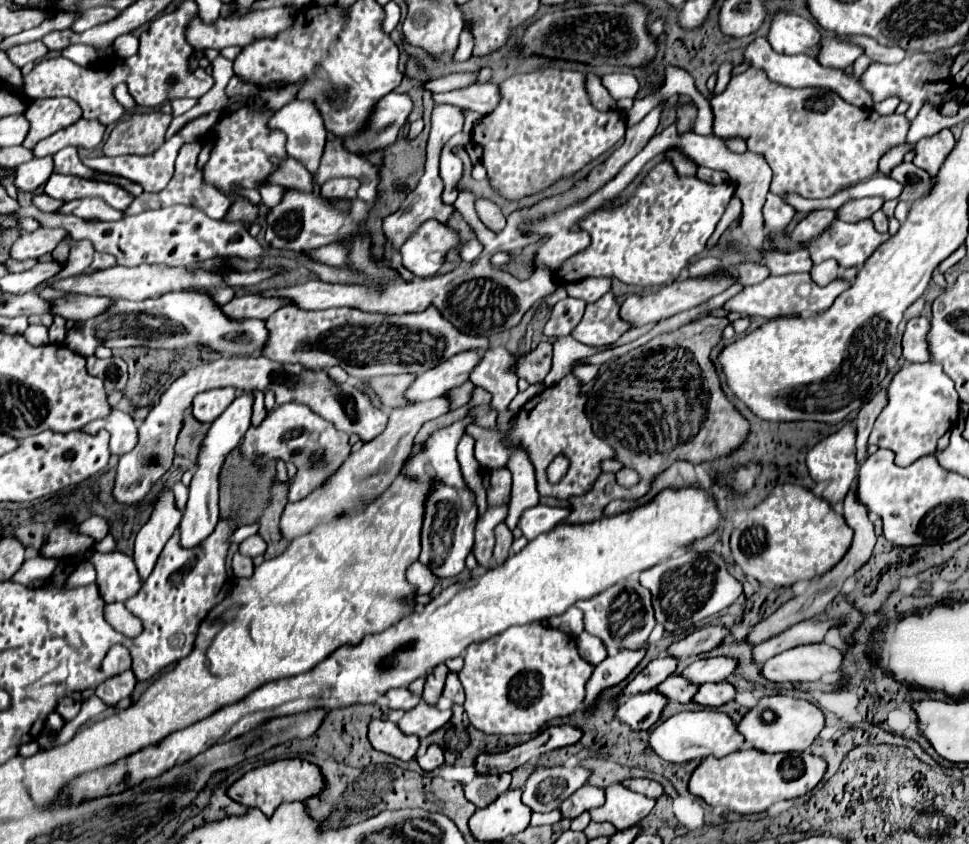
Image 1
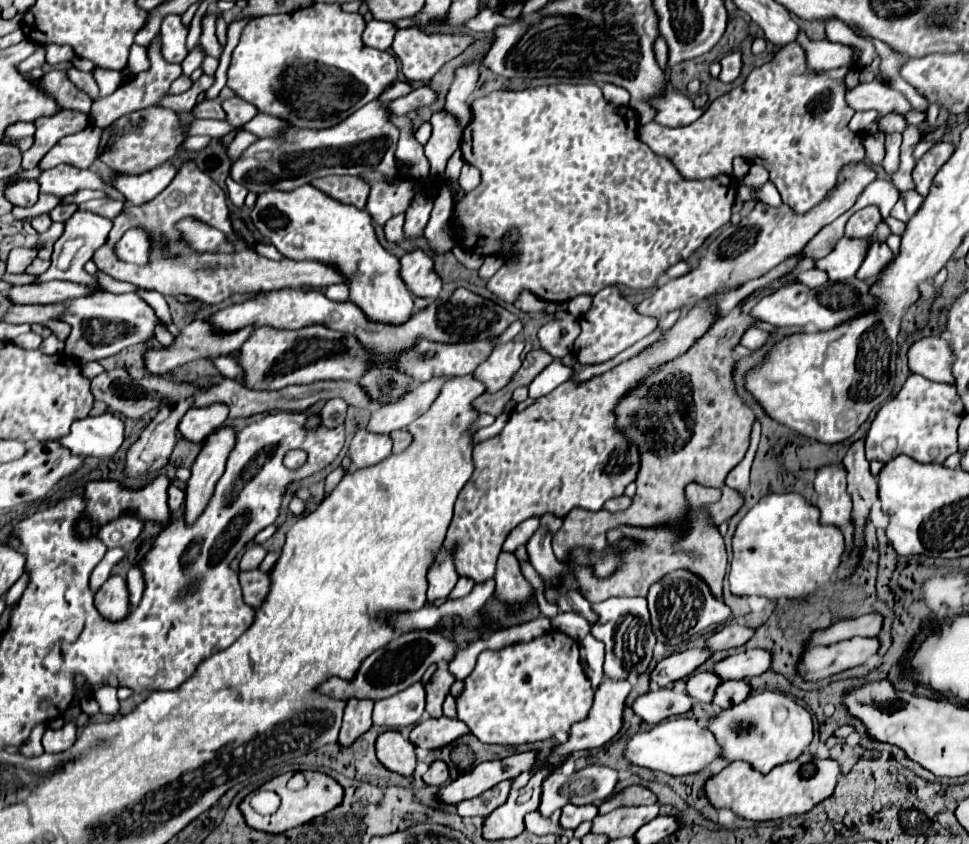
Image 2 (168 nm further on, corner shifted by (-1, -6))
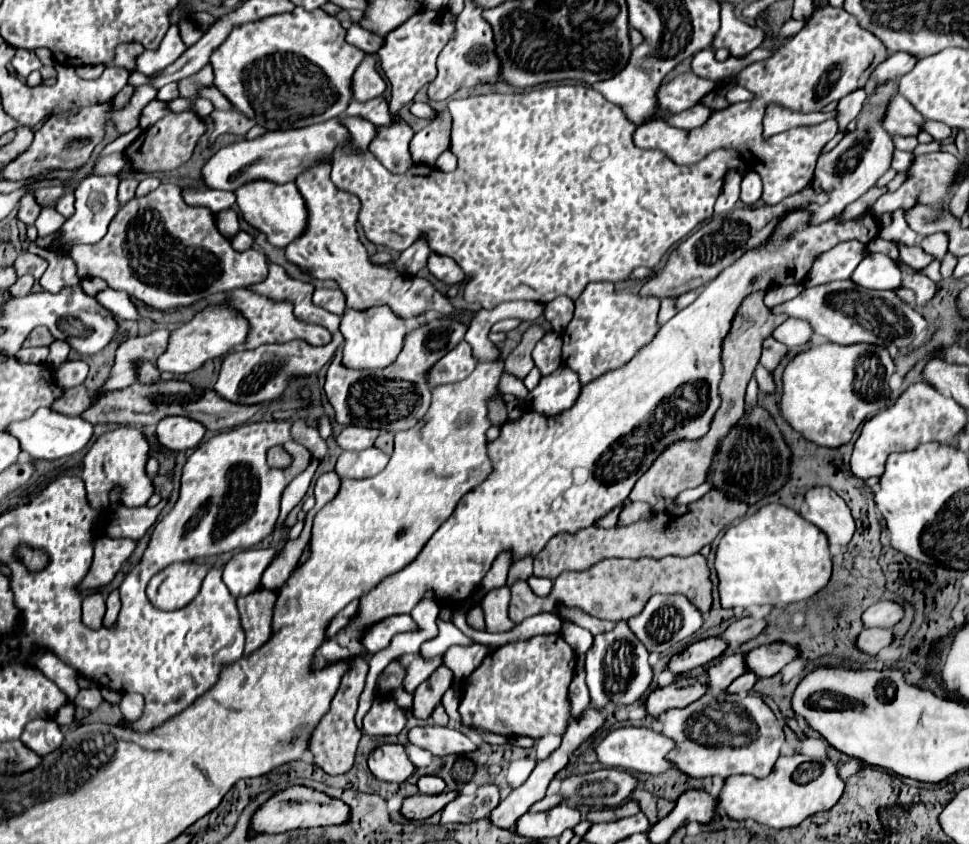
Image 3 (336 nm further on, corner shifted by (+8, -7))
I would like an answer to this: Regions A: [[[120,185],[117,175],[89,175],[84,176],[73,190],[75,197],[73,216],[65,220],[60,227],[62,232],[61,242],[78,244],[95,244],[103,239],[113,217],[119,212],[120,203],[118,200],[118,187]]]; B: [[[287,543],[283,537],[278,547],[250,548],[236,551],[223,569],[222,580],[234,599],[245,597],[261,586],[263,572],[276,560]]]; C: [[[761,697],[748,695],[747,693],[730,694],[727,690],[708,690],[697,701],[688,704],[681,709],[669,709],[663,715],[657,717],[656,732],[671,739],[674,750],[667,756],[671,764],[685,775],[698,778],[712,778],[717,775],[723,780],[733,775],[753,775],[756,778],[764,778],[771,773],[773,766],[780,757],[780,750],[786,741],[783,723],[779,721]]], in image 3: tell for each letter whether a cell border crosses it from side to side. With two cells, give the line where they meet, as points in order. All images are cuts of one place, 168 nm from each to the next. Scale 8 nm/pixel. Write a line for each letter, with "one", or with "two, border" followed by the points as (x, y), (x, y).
A: one
B: one
C: one

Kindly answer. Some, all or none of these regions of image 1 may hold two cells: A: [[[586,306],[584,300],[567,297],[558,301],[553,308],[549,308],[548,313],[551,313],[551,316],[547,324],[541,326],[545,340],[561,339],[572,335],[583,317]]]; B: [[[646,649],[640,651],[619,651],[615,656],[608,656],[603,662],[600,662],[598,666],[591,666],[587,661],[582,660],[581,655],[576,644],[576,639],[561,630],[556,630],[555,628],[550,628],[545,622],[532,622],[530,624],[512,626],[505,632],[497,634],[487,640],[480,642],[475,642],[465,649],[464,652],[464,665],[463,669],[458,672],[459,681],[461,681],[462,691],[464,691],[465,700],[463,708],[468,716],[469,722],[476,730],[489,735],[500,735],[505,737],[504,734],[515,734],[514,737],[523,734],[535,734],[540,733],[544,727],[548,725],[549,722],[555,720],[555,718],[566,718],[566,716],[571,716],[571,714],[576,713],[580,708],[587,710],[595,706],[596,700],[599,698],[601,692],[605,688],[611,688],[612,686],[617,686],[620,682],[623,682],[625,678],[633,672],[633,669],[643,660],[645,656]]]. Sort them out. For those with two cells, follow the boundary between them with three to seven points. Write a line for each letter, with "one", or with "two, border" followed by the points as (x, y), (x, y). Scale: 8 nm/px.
A: one
B: two, border (594, 667), (585, 685), (585, 695), (581, 703), (582, 707)

